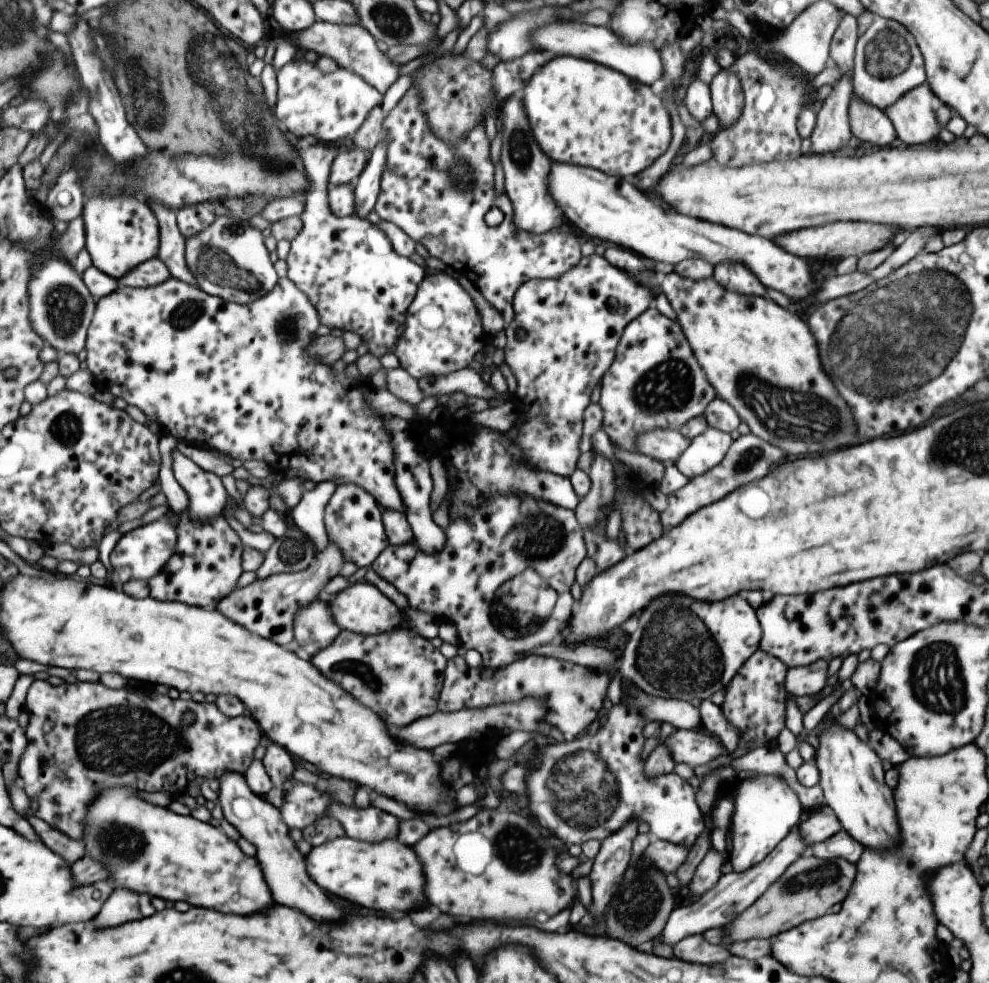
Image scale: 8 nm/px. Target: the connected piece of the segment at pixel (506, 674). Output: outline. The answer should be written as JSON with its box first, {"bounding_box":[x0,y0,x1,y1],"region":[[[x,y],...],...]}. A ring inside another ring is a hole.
{"bounding_box":[436,654,608,740],"region":[[[527,654],[493,671],[483,666],[470,668],[463,657],[455,655],[446,660],[436,708],[437,711],[449,713],[468,707],[487,707],[495,702],[519,700],[523,696],[543,696],[547,706],[545,722],[563,732],[561,739],[569,740],[584,737],[587,726],[594,721],[598,710],[608,705],[603,698],[603,690],[606,690],[608,683],[603,674],[593,674],[583,666],[545,656]]]}

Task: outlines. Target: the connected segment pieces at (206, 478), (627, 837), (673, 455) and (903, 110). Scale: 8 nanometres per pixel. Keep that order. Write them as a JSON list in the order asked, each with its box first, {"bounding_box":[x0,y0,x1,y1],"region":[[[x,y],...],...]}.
[{"bounding_box":[172,451,226,524],"region":[[[178,451],[172,453],[172,472],[188,499],[188,518],[206,524],[222,515],[226,491],[220,478],[205,472]]]},{"bounding_box":[586,821,637,916],"region":[[[630,821],[600,843],[591,871],[586,874],[591,882],[591,904],[587,908],[591,916],[599,916],[605,910],[625,868],[630,864],[630,847],[637,834],[636,829],[637,823]]]},{"bounding_box":[633,429,687,465],"region":[[[652,429],[639,433],[633,442],[637,453],[664,465],[674,464],[687,446],[685,438],[677,430],[670,429]]]},{"bounding_box":[883,82,941,146],"region":[[[927,82],[907,90],[883,114],[891,122],[896,137],[909,146],[923,146],[938,140],[941,126],[935,120],[937,100]]]}]

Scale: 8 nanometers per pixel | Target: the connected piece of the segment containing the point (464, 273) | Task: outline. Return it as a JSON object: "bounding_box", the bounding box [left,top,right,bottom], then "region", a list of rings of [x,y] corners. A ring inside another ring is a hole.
{"bounding_box":[374,86,579,326],"region":[[[410,86],[403,98],[383,118],[381,139],[385,144],[385,166],[381,172],[379,194],[374,202],[374,211],[381,220],[392,222],[409,238],[421,244],[430,256],[437,258],[449,266],[463,278],[467,278],[479,294],[491,304],[499,314],[505,326],[512,322],[513,309],[511,300],[520,284],[529,279],[555,280],[573,268],[579,259],[579,244],[569,230],[559,228],[541,234],[527,234],[513,224],[513,208],[509,198],[503,192],[495,194],[493,188],[493,164],[489,158],[489,140],[485,136],[483,124],[479,122],[475,128],[465,132],[463,140],[455,146],[437,138],[425,116],[419,110],[419,90]],[[489,208],[499,208],[503,214],[501,224],[495,228],[483,222],[483,214]]]}

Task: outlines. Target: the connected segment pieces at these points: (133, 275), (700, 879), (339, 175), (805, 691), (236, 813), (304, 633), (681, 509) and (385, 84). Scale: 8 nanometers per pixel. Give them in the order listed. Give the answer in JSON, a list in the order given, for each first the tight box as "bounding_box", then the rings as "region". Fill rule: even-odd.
[{"bounding_box":[116,257,169,288],"region":[[[155,257],[135,266],[125,276],[116,279],[116,284],[117,286],[127,286],[127,288],[147,288],[163,284],[169,276],[169,270],[165,264]]]},{"bounding_box":[683,847,726,898],"region":[[[711,847],[701,862],[697,864],[693,878],[685,888],[689,892],[683,892],[684,895],[699,898],[699,894],[703,894],[705,890],[710,890],[720,878],[721,867],[724,866],[725,861],[726,856]]]},{"bounding_box":[327,147,369,187],"region":[[[356,147],[351,150],[340,148],[329,166],[327,187],[352,184],[365,168],[369,153]]]},{"bounding_box":[783,660,827,698],"region":[[[817,660],[809,666],[787,669],[783,680],[785,694],[799,698],[818,693],[827,682],[827,664],[825,660]]]},{"bounding_box":[217,773,341,924],"region":[[[226,773],[217,780],[219,781],[217,799],[223,817],[237,830],[238,834],[255,846],[255,858],[259,848],[259,864],[263,868],[263,876],[267,878],[267,886],[275,902],[299,910],[303,916],[307,916],[313,922],[329,922],[329,924],[337,922],[341,912],[335,910],[333,902],[329,902],[327,896],[309,880],[303,857],[288,837],[289,828],[283,824],[278,809],[267,803],[264,798],[253,794],[247,787],[243,775]]]},{"bounding_box":[294,597,340,658],"region":[[[325,597],[318,598],[309,607],[300,609],[294,617],[295,642],[310,658],[327,647],[340,632],[326,604]]]},{"bounding_box":[659,433,785,529],"region":[[[751,433],[739,435],[736,440],[731,442],[731,446],[729,446],[719,464],[709,468],[707,472],[703,472],[701,475],[688,479],[689,481],[685,486],[667,496],[667,508],[659,513],[662,529],[673,528],[673,526],[682,522],[683,518],[686,518],[689,514],[721,500],[721,498],[739,488],[739,485],[743,486],[763,478],[772,466],[777,465],[777,462],[783,456],[785,456],[785,452],[781,452],[779,448],[767,444],[767,442],[753,436]]]},{"bounding_box":[274,21,399,96],"region":[[[314,21],[311,26],[295,33],[287,34],[274,26],[274,37],[286,37],[287,42],[295,44],[295,48],[312,51],[317,56],[325,56],[332,59],[339,68],[355,72],[359,78],[363,78],[369,86],[372,86],[383,96],[385,90],[395,82],[399,76],[399,67],[393,64],[387,54],[380,52],[375,45],[375,39],[361,25],[339,24],[321,21]]]}]

